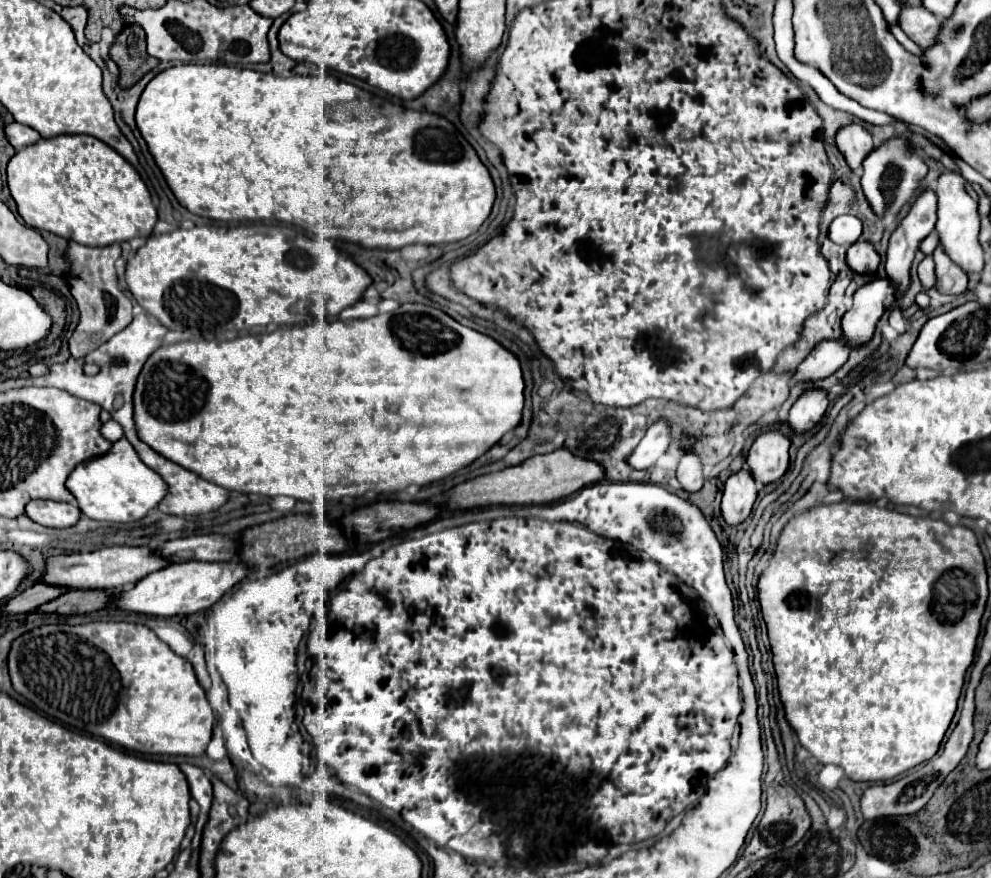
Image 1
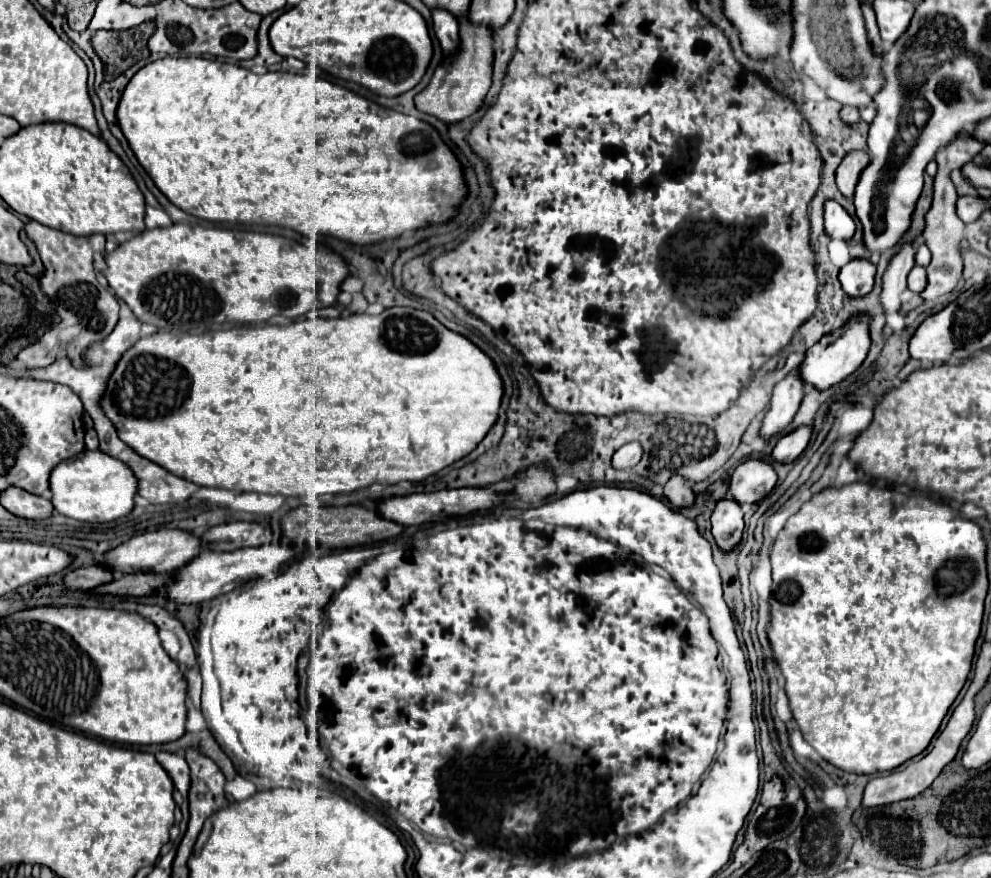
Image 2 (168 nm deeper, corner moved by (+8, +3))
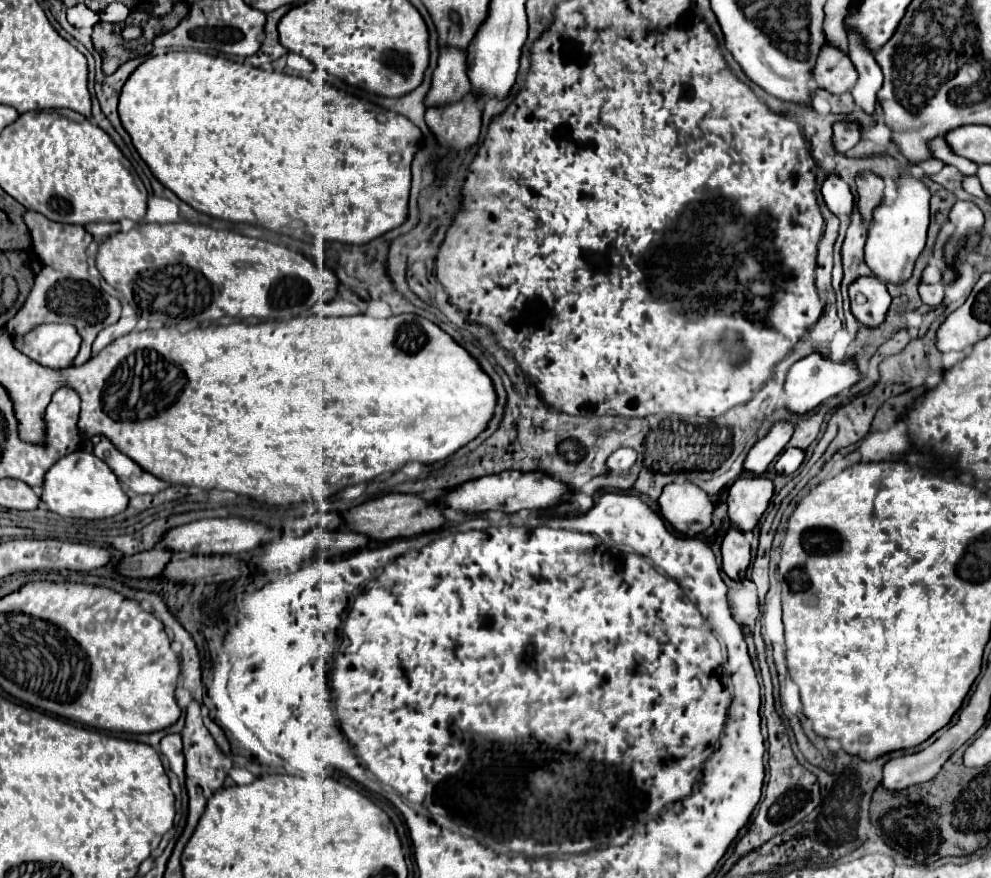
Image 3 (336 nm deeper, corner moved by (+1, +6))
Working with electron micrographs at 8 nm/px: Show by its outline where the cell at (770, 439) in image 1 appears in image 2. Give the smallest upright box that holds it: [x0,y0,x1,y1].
[729,460,777,506]

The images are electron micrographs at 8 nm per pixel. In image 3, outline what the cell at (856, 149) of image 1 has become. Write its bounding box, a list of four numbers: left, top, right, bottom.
[856,171,884,225]

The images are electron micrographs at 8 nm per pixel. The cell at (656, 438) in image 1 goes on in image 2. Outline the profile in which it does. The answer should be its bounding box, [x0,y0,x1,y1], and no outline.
[611,442,641,470]

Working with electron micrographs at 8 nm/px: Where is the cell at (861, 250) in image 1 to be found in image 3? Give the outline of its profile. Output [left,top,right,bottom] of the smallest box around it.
[848,275,890,327]

